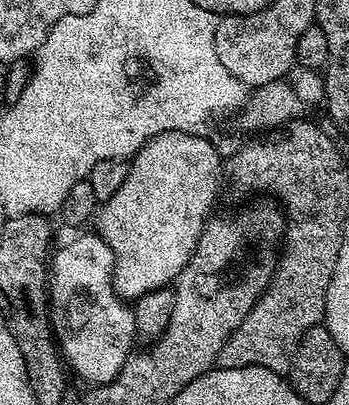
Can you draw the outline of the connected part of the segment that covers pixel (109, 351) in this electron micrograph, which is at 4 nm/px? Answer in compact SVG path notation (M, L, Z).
M93 231L75 238L51 257L47 304L51 310L55 340L68 368L72 372L74 369L83 380L93 381L89 383L94 386L116 379L134 352L133 341L138 340L132 308L113 286L114 268L113 249Z

